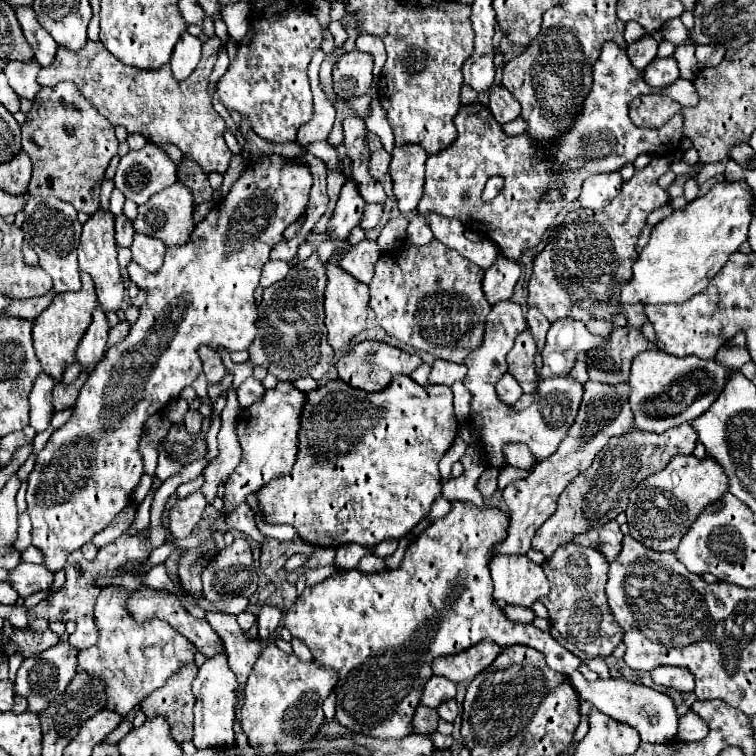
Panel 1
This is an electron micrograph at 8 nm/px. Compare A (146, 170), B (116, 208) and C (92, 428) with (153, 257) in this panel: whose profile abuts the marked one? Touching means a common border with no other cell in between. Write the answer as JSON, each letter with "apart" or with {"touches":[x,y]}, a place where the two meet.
{"A":"apart","B":"apart","C":{"touches":[149,270]}}

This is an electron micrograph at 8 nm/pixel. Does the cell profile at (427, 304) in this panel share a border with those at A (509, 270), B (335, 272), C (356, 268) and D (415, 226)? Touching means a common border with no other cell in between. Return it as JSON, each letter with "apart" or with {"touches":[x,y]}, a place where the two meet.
{"A":{"touches":[483,290]},"B":{"touches":[369,294]},"C":{"touches":[374,267]},"D":{"touches":[417,244]}}

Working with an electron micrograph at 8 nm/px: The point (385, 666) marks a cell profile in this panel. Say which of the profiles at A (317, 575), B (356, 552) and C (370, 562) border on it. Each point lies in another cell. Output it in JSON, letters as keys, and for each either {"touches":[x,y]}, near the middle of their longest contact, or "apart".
{"A":{"touches":[323,580]},"B":{"touches":[346,570]},"C":{"touches":[370,572]}}

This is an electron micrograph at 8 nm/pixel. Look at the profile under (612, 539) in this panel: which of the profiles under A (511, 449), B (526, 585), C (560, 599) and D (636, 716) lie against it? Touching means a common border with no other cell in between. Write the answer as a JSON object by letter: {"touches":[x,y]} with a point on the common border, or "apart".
{"A":"apart","B":"apart","C":{"touches":[592,548]},"D":"apart"}

